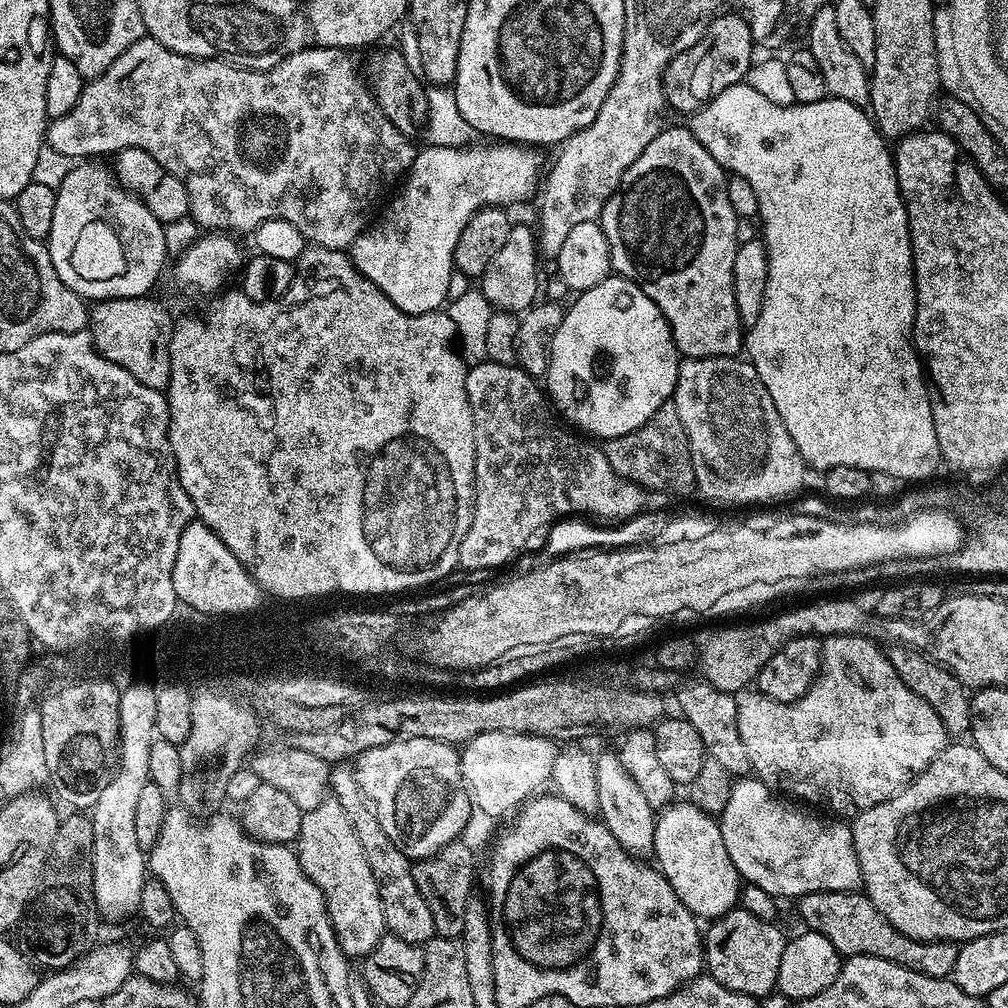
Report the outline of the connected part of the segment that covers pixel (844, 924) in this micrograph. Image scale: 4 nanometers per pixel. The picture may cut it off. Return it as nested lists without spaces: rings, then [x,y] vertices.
[[[859,891],[815,892],[799,897],[798,904],[800,904],[800,916],[804,919],[803,927],[807,931],[817,932],[830,938],[830,942],[840,951],[841,957],[873,956],[874,958],[886,958],[890,962],[906,966],[918,974],[926,974],[930,978],[938,978],[939,980],[951,977],[954,962],[958,962],[959,943],[950,940],[915,940],[898,930],[894,930],[894,926],[890,926],[890,922],[886,922],[882,918],[882,914],[878,914],[878,910],[869,902],[868,897]]]

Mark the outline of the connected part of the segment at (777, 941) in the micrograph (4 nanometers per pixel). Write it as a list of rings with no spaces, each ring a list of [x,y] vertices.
[[[742,907],[732,911],[707,925],[704,937],[704,962],[707,975],[712,976],[726,990],[738,990],[738,994],[767,998],[777,991],[778,965],[782,962],[782,950],[786,935],[779,923],[754,918],[746,914]]]

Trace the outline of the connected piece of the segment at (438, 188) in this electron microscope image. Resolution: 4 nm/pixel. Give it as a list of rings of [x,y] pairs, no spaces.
[[[486,142],[484,144],[486,145],[473,145],[456,148],[447,148],[446,146],[440,145],[421,147],[419,151],[417,151],[412,167],[409,168],[406,173],[406,179],[403,181],[403,184],[405,183],[404,189],[393,198],[392,205],[390,205],[380,217],[377,215],[374,223],[365,228],[364,231],[361,232],[360,237],[352,243],[350,249],[352,265],[356,267],[363,276],[370,278],[370,282],[374,282],[374,286],[378,286],[378,290],[382,290],[382,294],[386,294],[386,298],[390,298],[390,302],[394,302],[394,306],[398,306],[404,312],[409,312],[411,316],[414,314],[426,314],[427,312],[437,311],[437,309],[448,300],[447,286],[450,284],[451,276],[454,271],[454,265],[452,262],[454,246],[458,246],[458,234],[462,234],[466,222],[470,222],[470,218],[475,212],[485,206],[508,206],[513,202],[527,201],[530,197],[528,195],[530,195],[535,188],[537,191],[538,181],[542,176],[542,168],[540,172],[540,156],[536,153],[539,151],[537,151],[535,147],[525,146],[523,144],[514,144],[511,142]]]

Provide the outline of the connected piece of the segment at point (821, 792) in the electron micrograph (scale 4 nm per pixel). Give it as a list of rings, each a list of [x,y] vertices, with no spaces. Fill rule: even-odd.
[[[864,636],[827,637],[820,650],[820,672],[808,693],[802,698],[798,698],[795,704],[774,702],[759,694],[751,695],[745,695],[743,697],[745,700],[739,701],[736,721],[738,722],[738,734],[742,734],[742,746],[746,746],[746,758],[755,779],[761,780],[777,794],[795,798],[797,801],[805,800],[805,802],[800,801],[805,805],[817,804],[820,808],[829,808],[832,811],[829,813],[840,818],[855,818],[858,814],[870,810],[870,806],[878,806],[878,802],[886,802],[890,798],[894,798],[894,794],[901,792],[913,778],[922,774],[922,770],[926,770],[926,766],[930,766],[930,762],[934,762],[934,758],[938,758],[938,754],[942,754],[942,750],[950,743],[946,726],[942,726],[942,718],[938,718],[938,714],[934,714],[934,706],[930,706],[930,702],[918,698],[918,694],[914,694],[914,690],[907,688],[902,682],[902,678],[898,678],[892,663],[888,661],[885,649],[879,643],[867,640]]]

